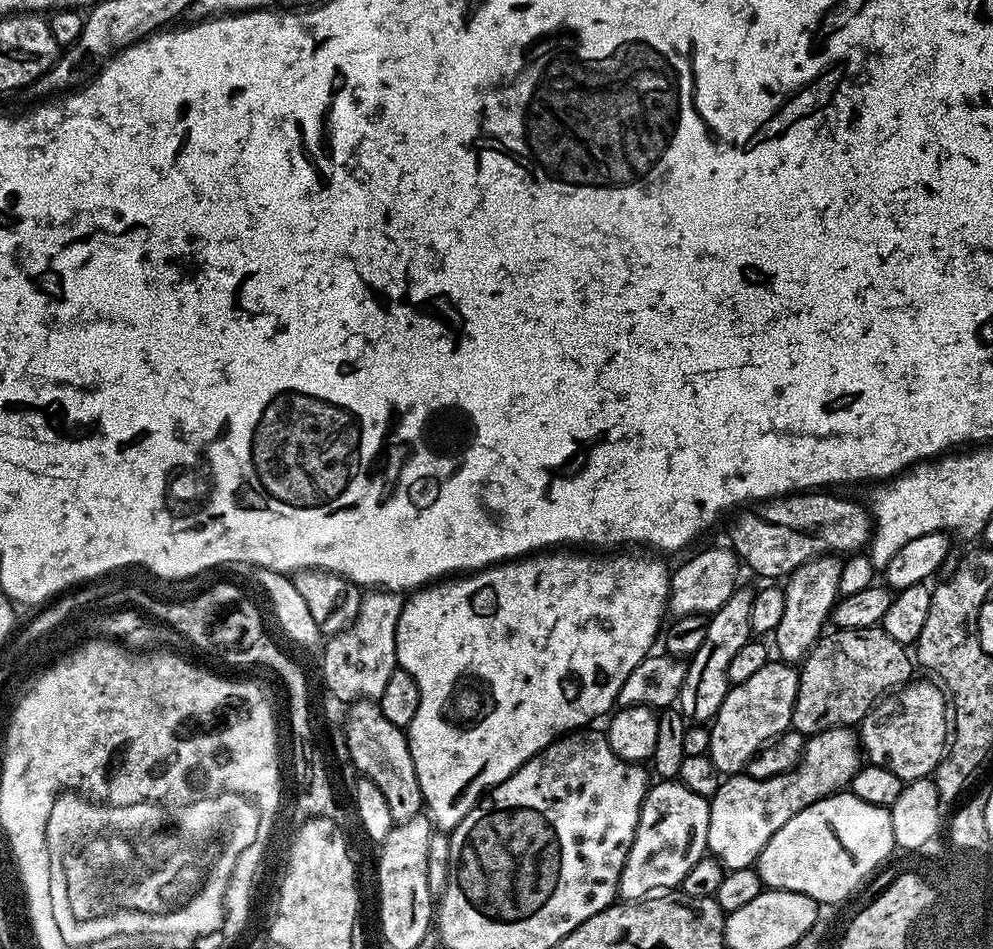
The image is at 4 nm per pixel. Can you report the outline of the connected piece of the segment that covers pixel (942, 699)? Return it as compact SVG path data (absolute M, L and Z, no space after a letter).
M927 679L918 680L909 683L899 693L900 712L894 713L881 724L865 723L858 732L858 740L867 763L890 770L905 782L931 777L944 759L946 745L950 740L950 704L941 685Z

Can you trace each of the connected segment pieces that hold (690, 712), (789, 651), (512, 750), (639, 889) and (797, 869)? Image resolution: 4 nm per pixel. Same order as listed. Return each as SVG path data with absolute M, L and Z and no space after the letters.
M737 590L724 605L707 617L708 629L706 642L687 661L688 673L682 682L678 708L686 721L696 726L704 726L716 719L716 711L726 698L730 683L728 667L742 646L753 639L754 633L750 626L750 606L753 593Z
M824 555L809 561L794 569L787 577L783 585L786 610L782 610L782 622L778 622L774 633L776 648L780 651L779 659L783 663L799 665L812 651L812 647L825 631L824 623L829 623L832 609L836 607L841 578L842 563L835 555Z
M544 550L539 554L529 554L519 560L505 560L503 564L494 564L490 568L481 568L473 571L471 574L460 574L455 578L444 578L439 582L433 582L425 587L415 589L404 600L404 605L401 610L401 617L398 618L397 626L397 658L396 663L399 667L406 670L406 674L410 674L410 678L414 678L414 682L418 682L418 714L414 714L414 722L410 722L406 733L410 755L414 760L414 770L417 771L418 786L421 787L421 792L424 795L424 808L427 815L430 817L433 825L440 830L451 830L458 826L458 822L462 822L462 818L466 818L466 814L470 814L470 810L489 790L498 787L503 780L510 778L510 774L514 774L519 768L530 758L534 758L546 746L550 746L561 736L566 736L570 732L583 729L591 720L596 720L599 716L607 717L613 711L616 704L616 695L622 688L623 682L627 675L640 662L646 659L653 651L652 643L657 643L658 637L662 632L662 625L666 620L666 609L668 607L668 588L670 568L663 564L660 560L651 560L648 556L620 556L624 554L589 554L584 550Z
M660 780L649 787L640 807L634 842L620 871L621 901L639 902L649 894L683 885L690 866L708 852L709 803L709 797L694 794L694 790L676 780Z
M836 790L820 797L818 802L806 806L762 850L762 854L754 865L760 876L761 885L765 889L778 891L794 891L808 895L820 906L840 904L891 852L896 848L892 813L882 806L870 806L870 802L862 802L851 790Z

